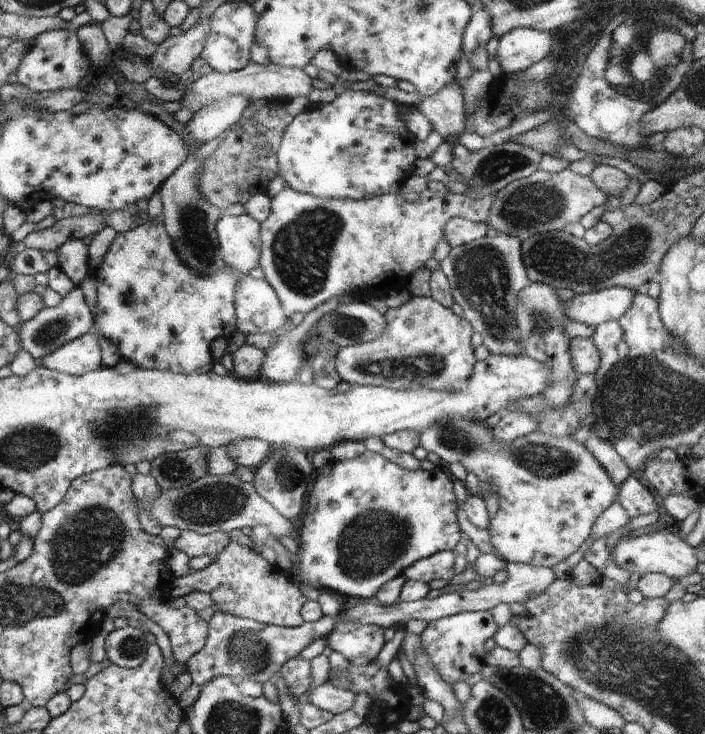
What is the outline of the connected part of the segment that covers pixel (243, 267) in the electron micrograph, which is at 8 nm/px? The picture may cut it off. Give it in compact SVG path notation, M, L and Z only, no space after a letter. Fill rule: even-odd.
M224 212L217 224L221 254L225 265L244 274L259 266L261 228L250 215Z

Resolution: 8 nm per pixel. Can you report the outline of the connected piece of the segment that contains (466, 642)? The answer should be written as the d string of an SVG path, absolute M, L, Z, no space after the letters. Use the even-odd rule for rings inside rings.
M466 611L429 622L419 637L434 668L448 684L462 681L472 686L483 679L482 668L487 664L484 643L493 638L497 627L491 611Z

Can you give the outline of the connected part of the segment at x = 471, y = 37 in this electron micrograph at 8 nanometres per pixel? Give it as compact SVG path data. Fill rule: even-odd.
M477 4L464 29L462 50L464 58L470 58L473 52L480 47L485 47L490 38L493 37L491 19L488 11Z

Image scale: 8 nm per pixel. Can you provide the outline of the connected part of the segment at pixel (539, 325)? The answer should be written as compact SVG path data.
M530 283L517 296L517 329L523 338L526 356L532 357L551 370L551 384L540 395L544 395L553 407L568 404L578 374L575 372L569 344L572 340L564 332L564 323L570 319L566 316L564 302L558 300L556 289L544 283Z

